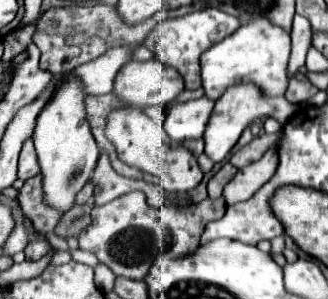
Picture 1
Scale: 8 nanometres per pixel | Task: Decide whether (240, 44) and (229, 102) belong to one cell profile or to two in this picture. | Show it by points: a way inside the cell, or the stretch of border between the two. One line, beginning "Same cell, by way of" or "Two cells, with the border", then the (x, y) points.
Two cells, with the border (215, 102), (224, 94), (228, 87), (244, 83), (254, 85), (267, 98), (285, 96)

